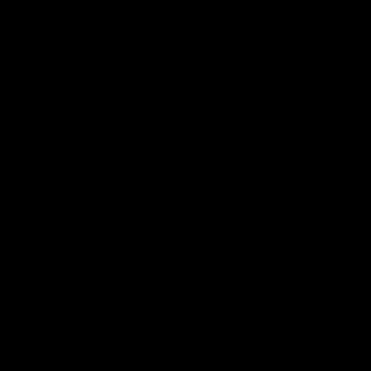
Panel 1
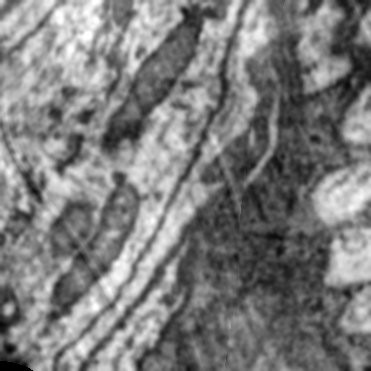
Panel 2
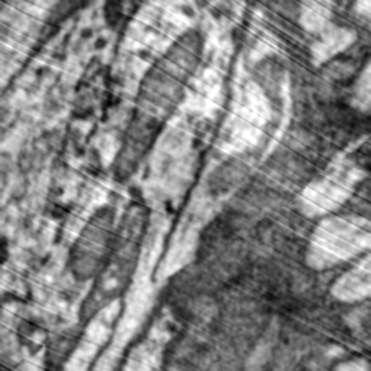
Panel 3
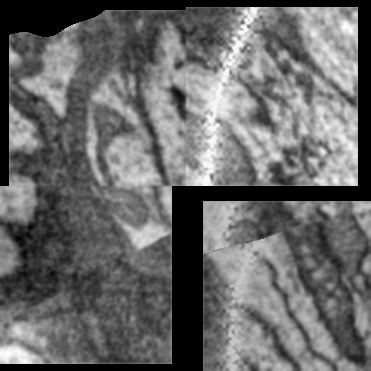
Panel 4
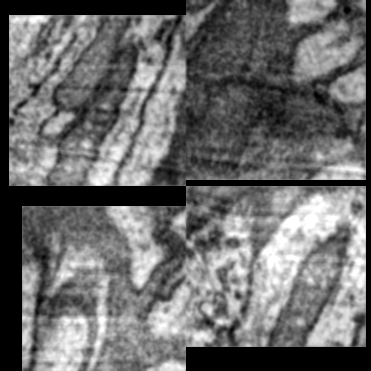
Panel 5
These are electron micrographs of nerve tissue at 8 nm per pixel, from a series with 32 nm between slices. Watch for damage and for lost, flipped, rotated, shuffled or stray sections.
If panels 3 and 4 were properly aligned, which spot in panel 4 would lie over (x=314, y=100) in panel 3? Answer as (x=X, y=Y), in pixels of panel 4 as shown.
(x=61, y=138)

